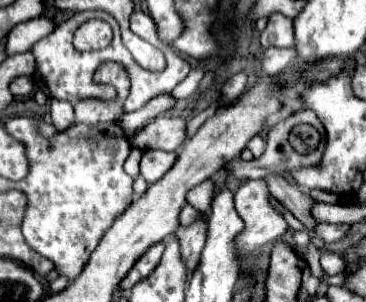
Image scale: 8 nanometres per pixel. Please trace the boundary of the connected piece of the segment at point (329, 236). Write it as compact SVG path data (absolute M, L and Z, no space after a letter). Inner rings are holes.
M322 223L316 227L316 235L324 239L326 243L336 243L340 241L346 233L350 231L350 225L332 225L332 223Z

